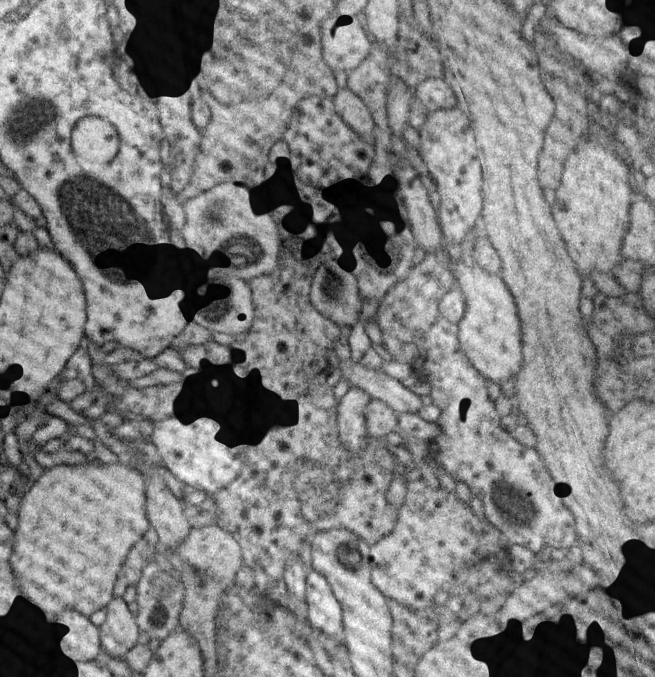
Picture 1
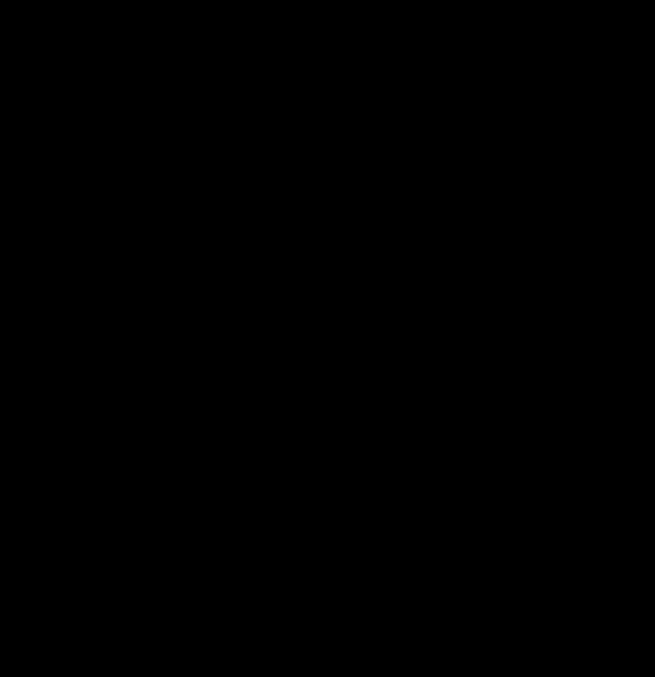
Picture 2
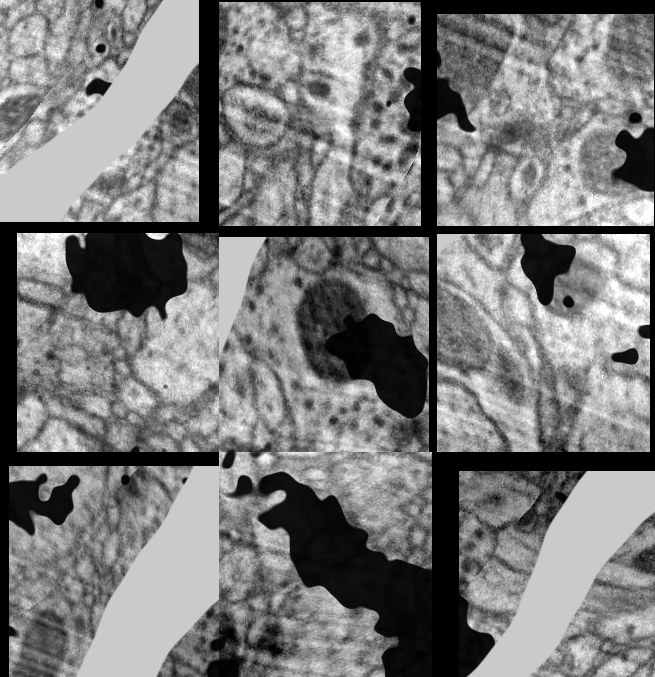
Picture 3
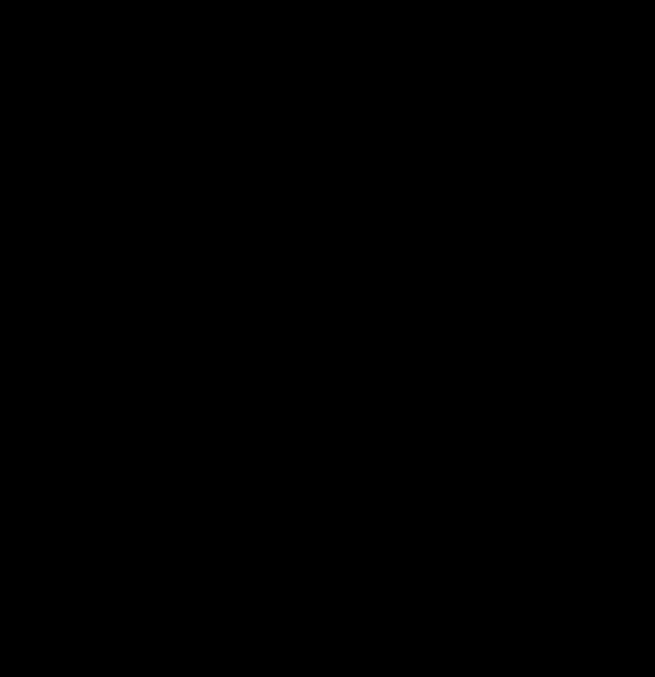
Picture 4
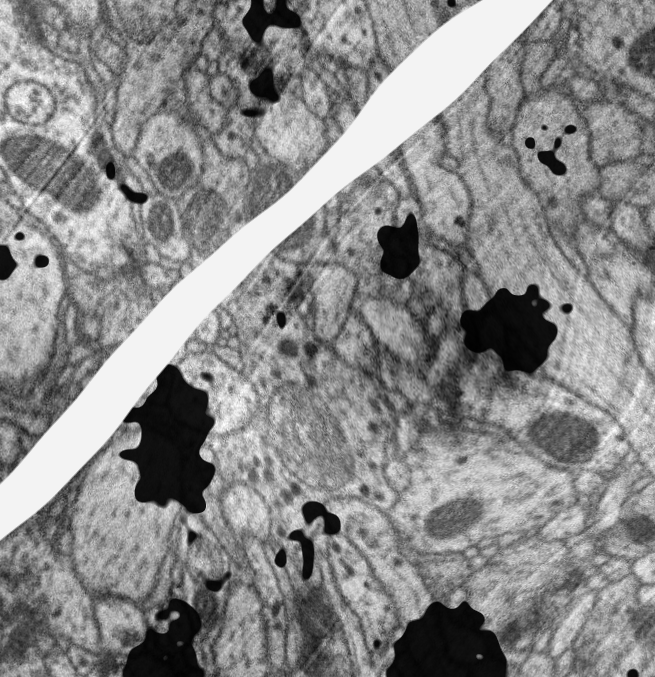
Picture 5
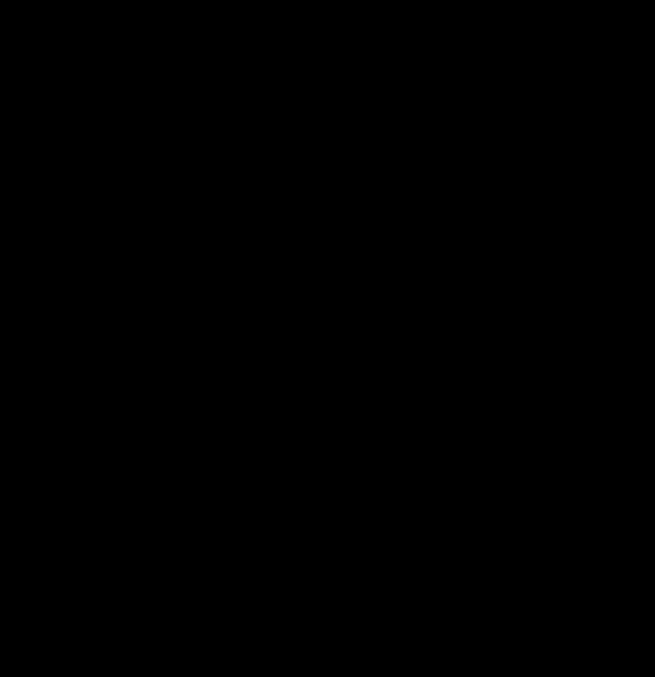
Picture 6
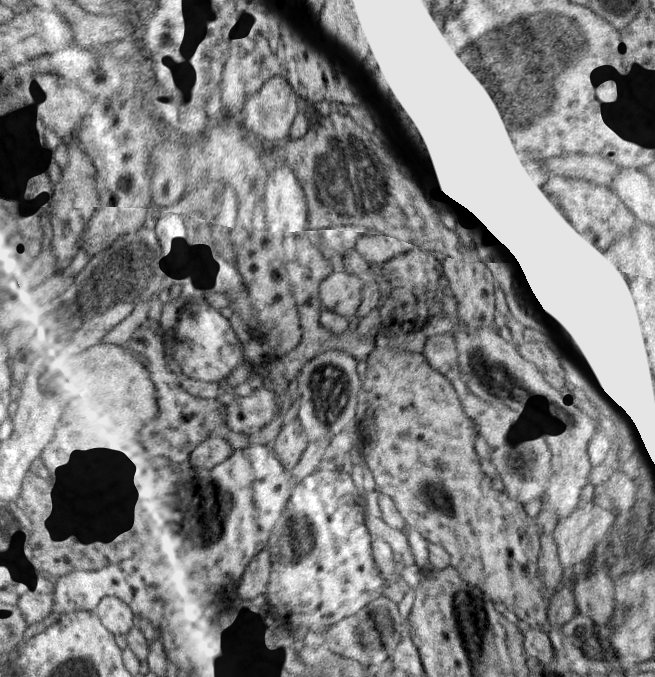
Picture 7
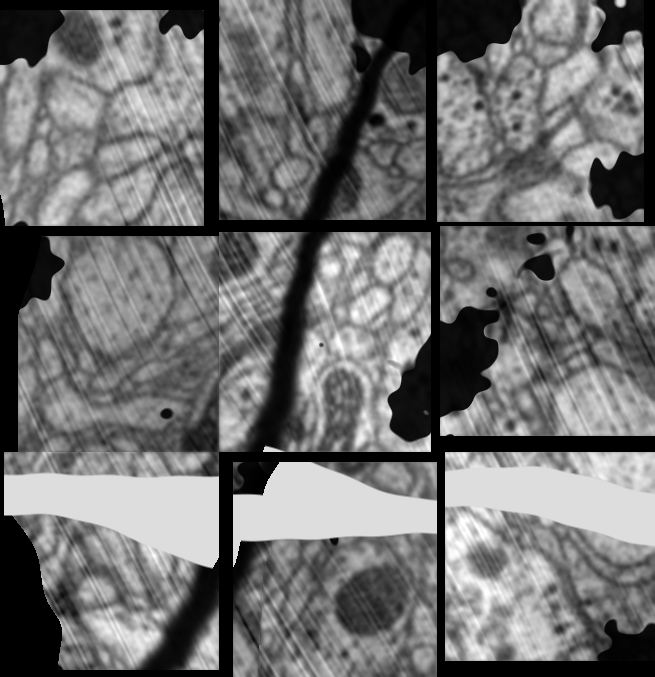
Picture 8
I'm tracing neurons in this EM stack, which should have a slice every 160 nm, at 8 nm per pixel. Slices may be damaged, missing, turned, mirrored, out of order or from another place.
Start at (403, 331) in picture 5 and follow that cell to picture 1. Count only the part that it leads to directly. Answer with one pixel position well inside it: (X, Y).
(381, 386)

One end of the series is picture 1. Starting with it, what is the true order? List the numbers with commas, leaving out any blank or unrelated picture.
1, 5, 8, 7, 3

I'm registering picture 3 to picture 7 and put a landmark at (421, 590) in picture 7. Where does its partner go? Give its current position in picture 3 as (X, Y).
(94, 616)

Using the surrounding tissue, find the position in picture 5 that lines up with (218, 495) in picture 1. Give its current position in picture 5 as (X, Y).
(229, 441)

